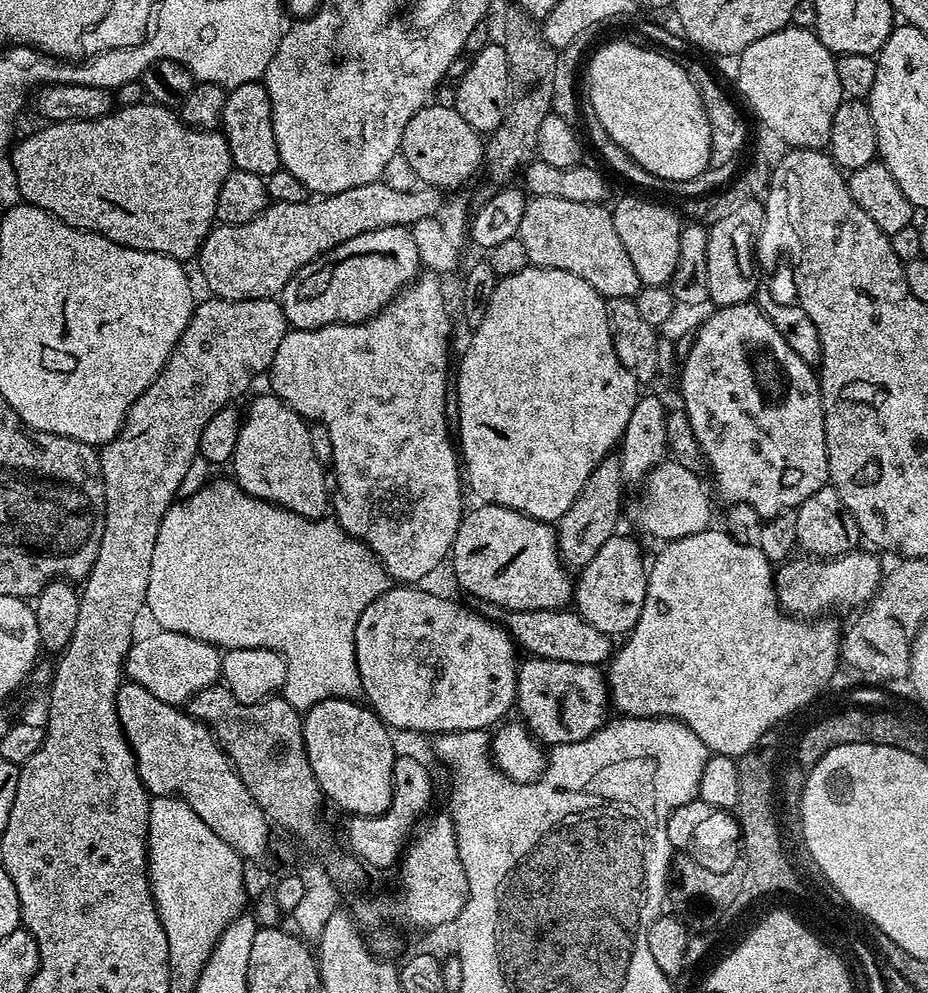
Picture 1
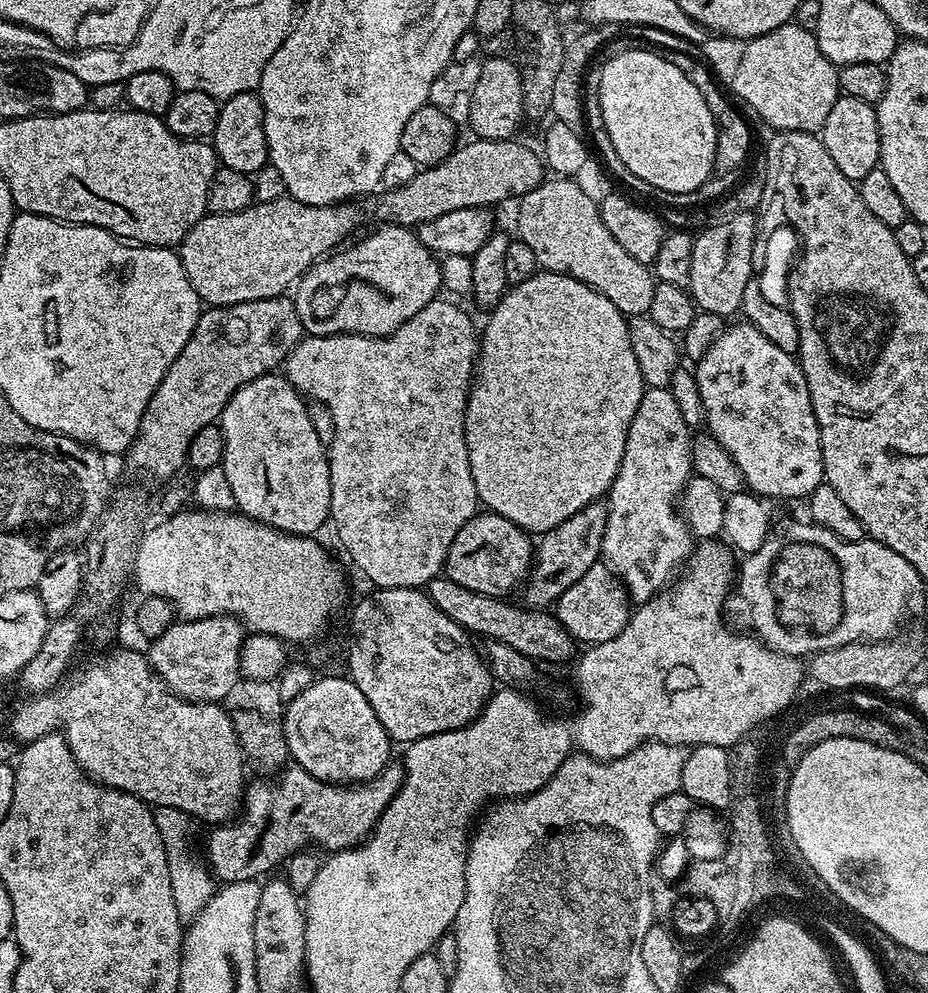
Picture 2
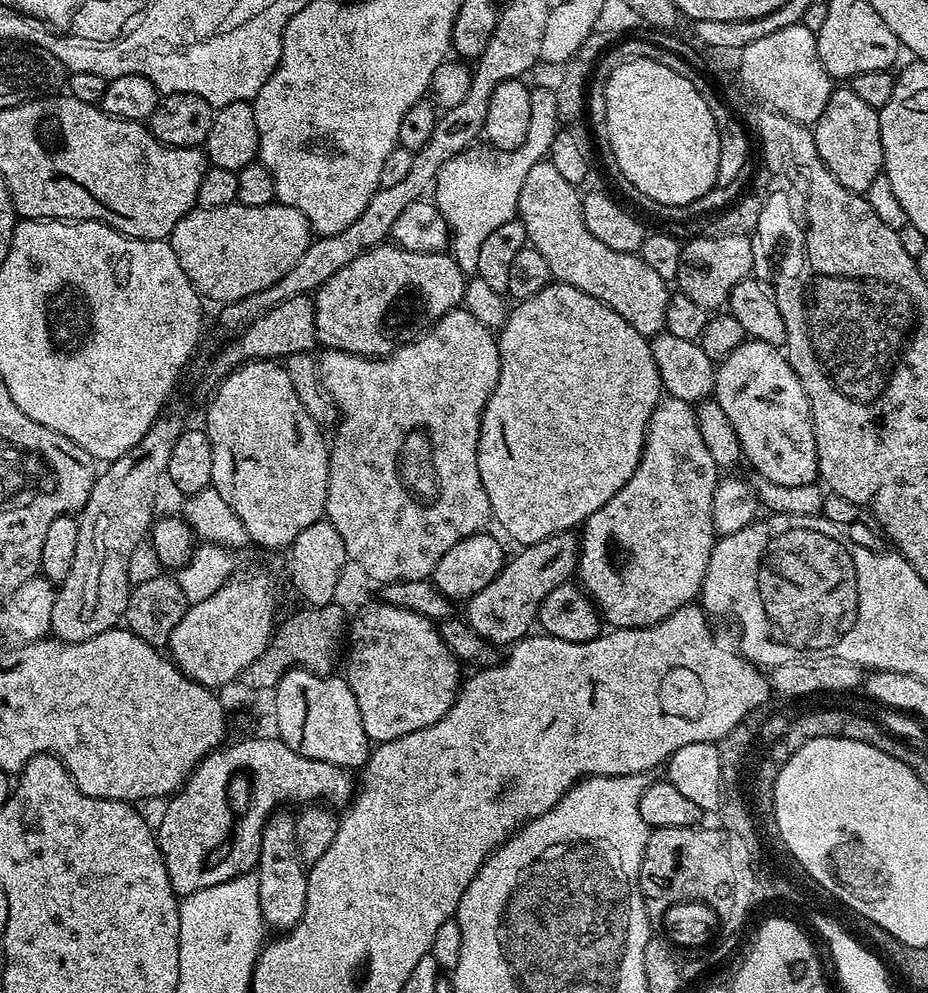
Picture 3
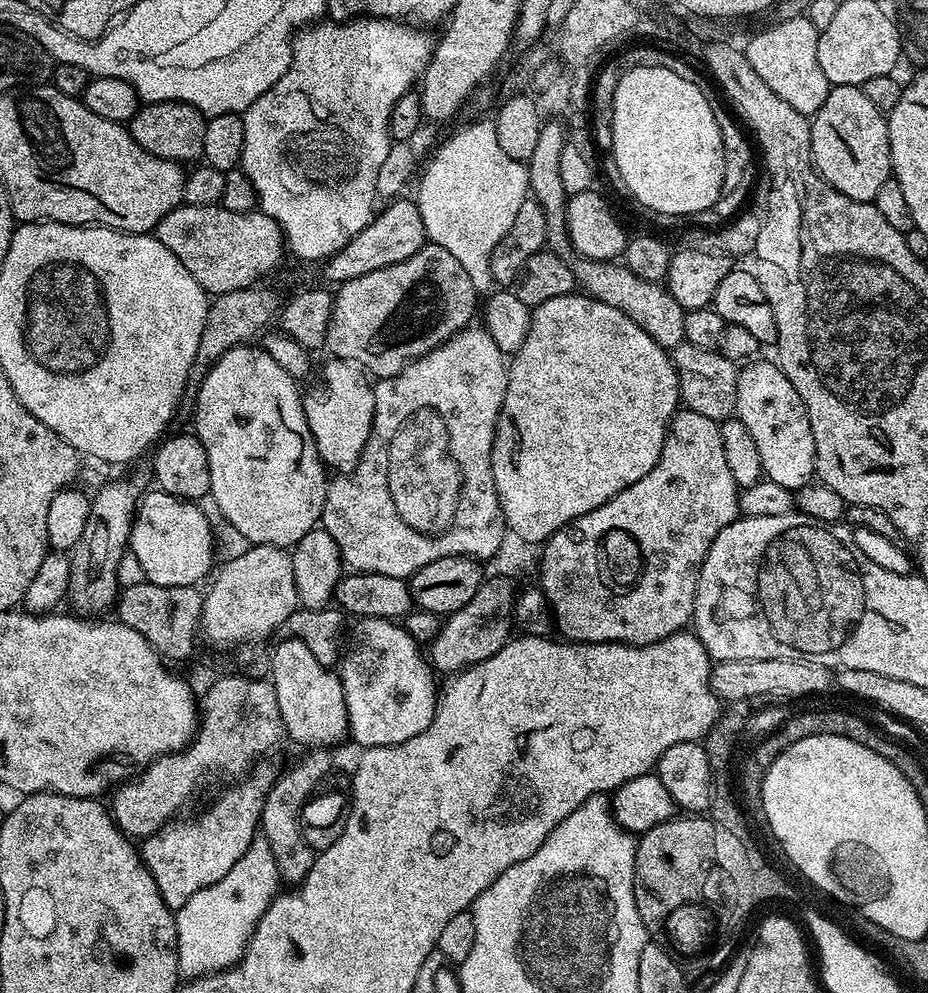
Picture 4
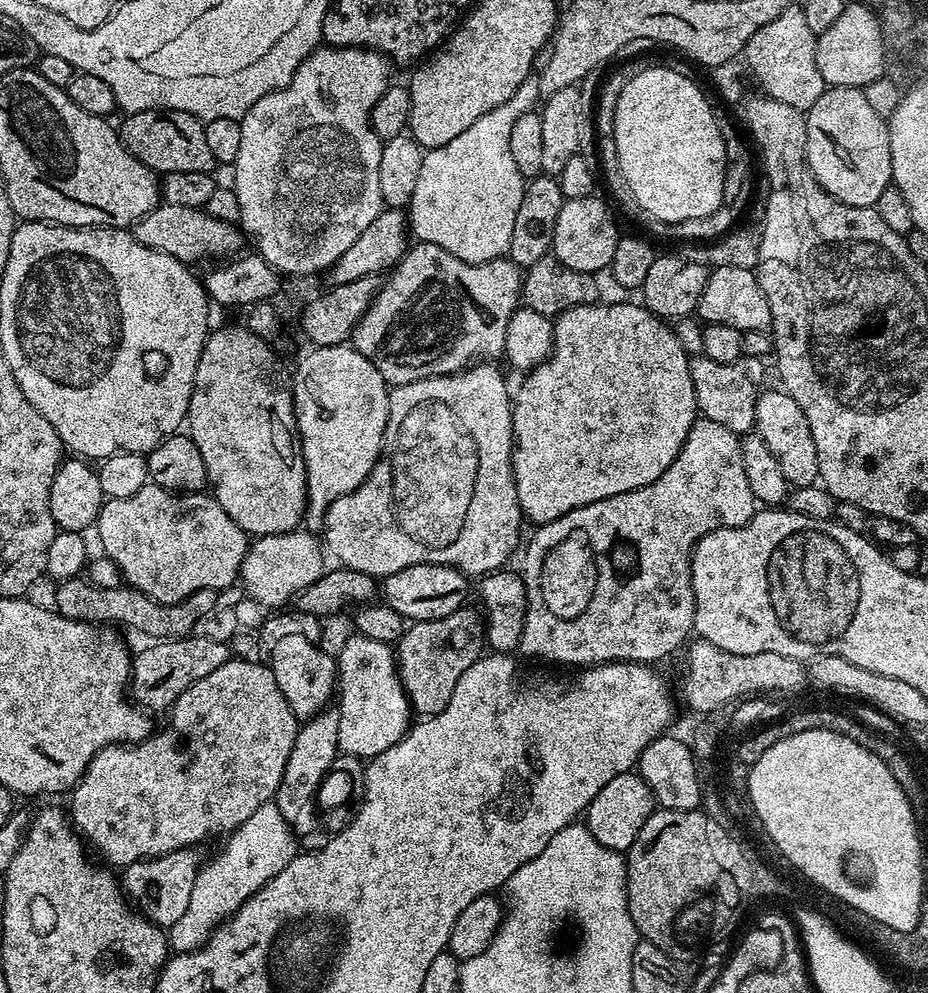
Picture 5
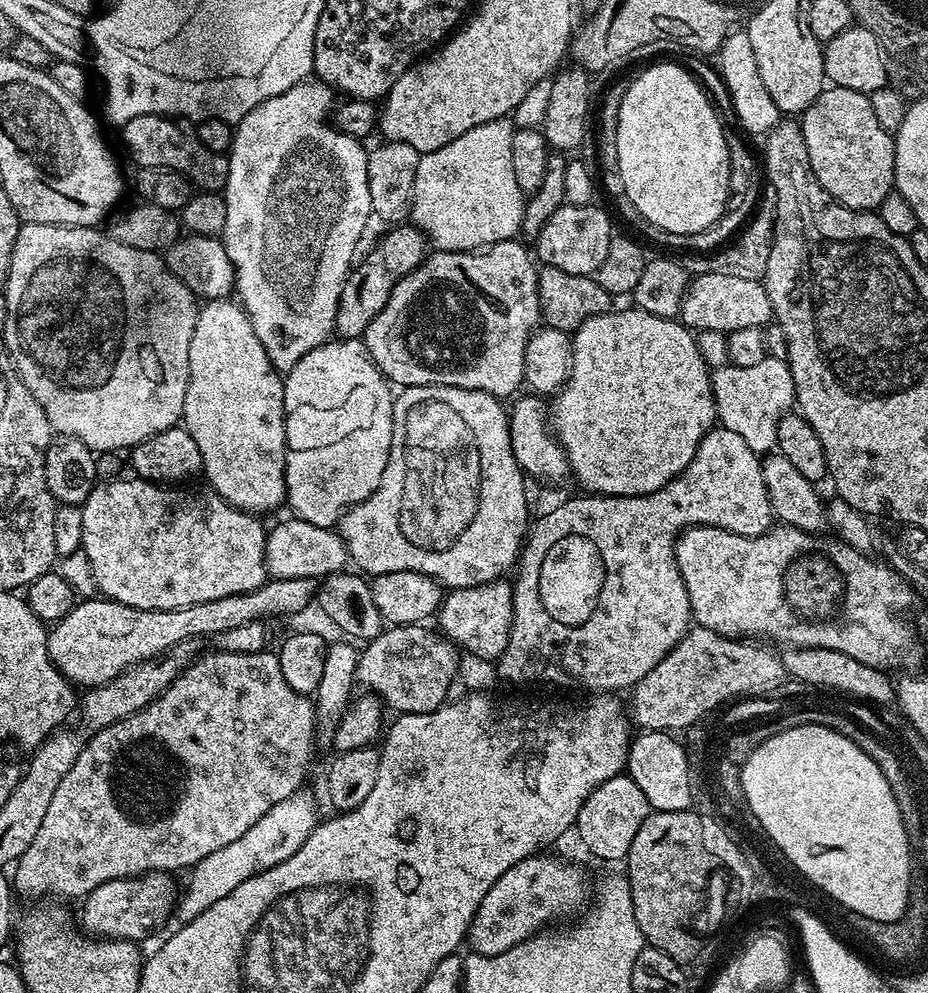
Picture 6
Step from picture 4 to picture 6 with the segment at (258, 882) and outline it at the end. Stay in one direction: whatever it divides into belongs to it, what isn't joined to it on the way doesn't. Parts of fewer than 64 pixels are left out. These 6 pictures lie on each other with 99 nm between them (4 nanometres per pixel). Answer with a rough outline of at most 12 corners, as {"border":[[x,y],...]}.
{"border":[[304,790],[195,864],[178,904],[198,918],[286,862],[318,823]]}

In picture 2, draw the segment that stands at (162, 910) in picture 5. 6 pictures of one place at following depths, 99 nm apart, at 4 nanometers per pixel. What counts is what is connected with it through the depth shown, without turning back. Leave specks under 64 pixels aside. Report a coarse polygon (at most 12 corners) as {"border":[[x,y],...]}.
{"border":[[295,766],[251,781],[239,815],[209,831],[221,885],[267,877],[308,840],[328,854],[367,840],[402,786]]}

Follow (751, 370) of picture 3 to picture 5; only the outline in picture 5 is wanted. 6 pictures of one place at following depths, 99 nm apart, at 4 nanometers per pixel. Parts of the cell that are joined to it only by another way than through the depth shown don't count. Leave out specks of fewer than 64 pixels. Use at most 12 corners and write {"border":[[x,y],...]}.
{"border":[[761,391],[755,431],[792,488],[819,481],[806,414],[788,392]]}

